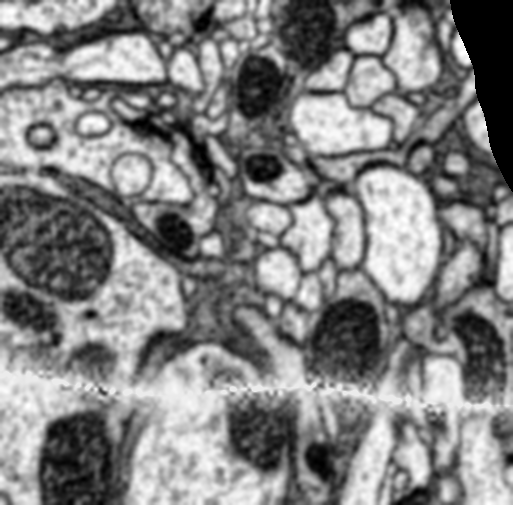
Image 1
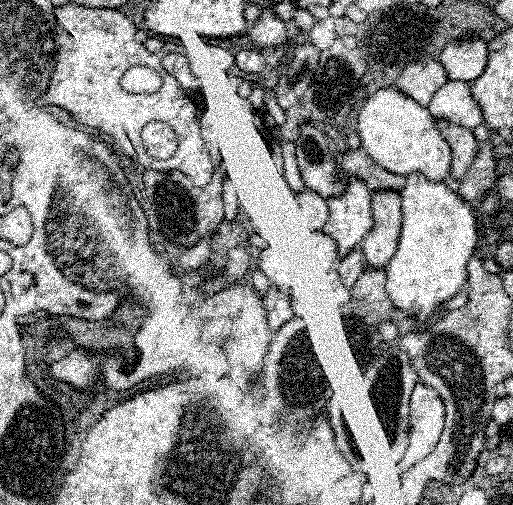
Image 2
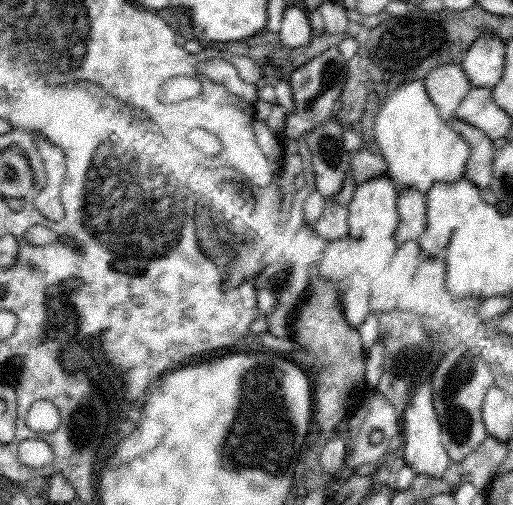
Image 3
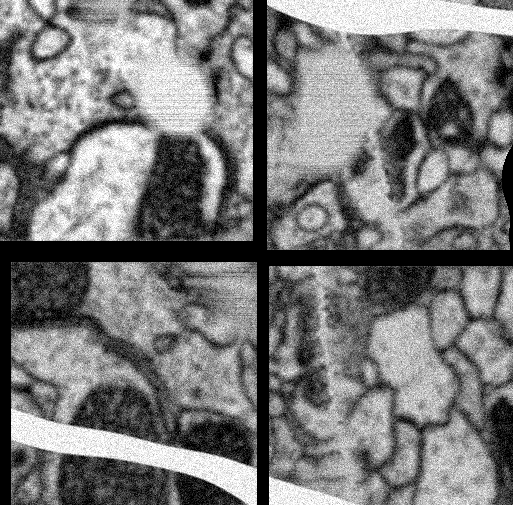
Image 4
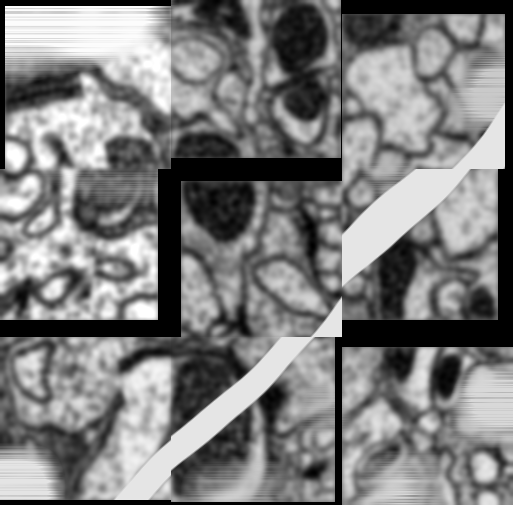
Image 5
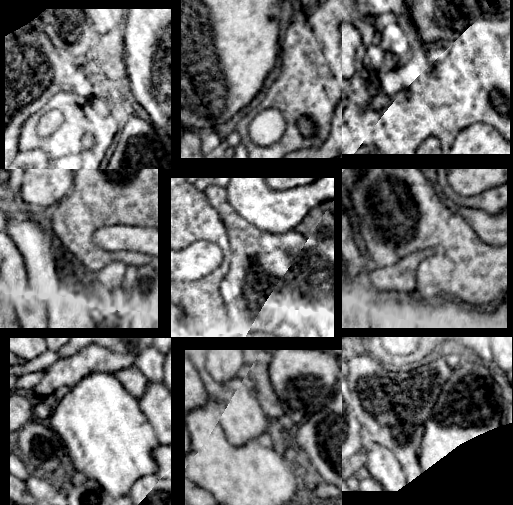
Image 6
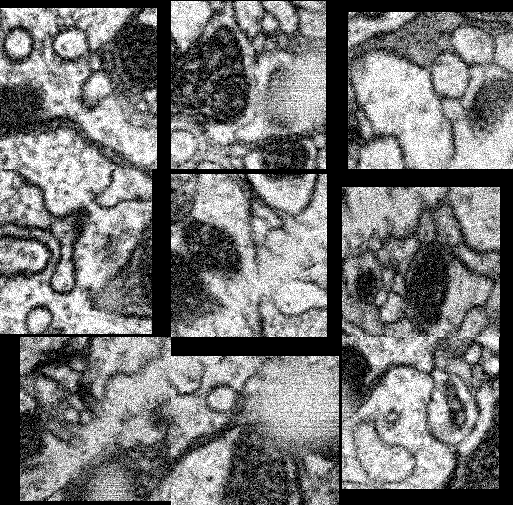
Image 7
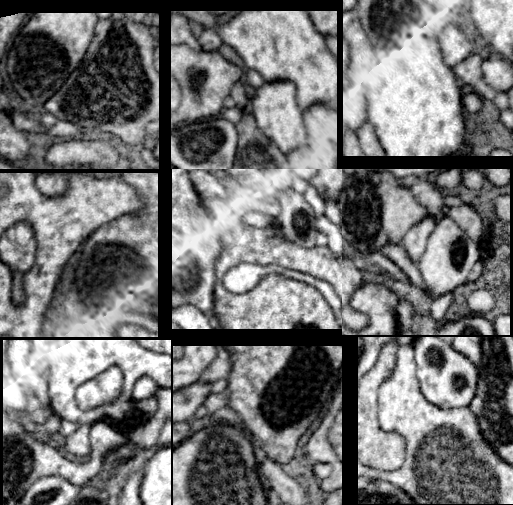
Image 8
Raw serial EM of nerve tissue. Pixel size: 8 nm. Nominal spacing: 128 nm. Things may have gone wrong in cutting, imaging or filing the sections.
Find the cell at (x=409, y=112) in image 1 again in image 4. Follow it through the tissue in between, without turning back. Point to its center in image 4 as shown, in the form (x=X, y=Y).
(x=470, y=401)

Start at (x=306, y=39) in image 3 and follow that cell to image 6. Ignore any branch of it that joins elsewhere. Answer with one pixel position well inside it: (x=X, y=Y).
(x=382, y=465)

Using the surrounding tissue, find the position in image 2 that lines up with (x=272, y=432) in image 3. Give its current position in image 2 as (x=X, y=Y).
(x=196, y=474)

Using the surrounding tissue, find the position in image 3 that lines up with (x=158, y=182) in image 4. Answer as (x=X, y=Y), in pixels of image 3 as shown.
(x=231, y=421)

